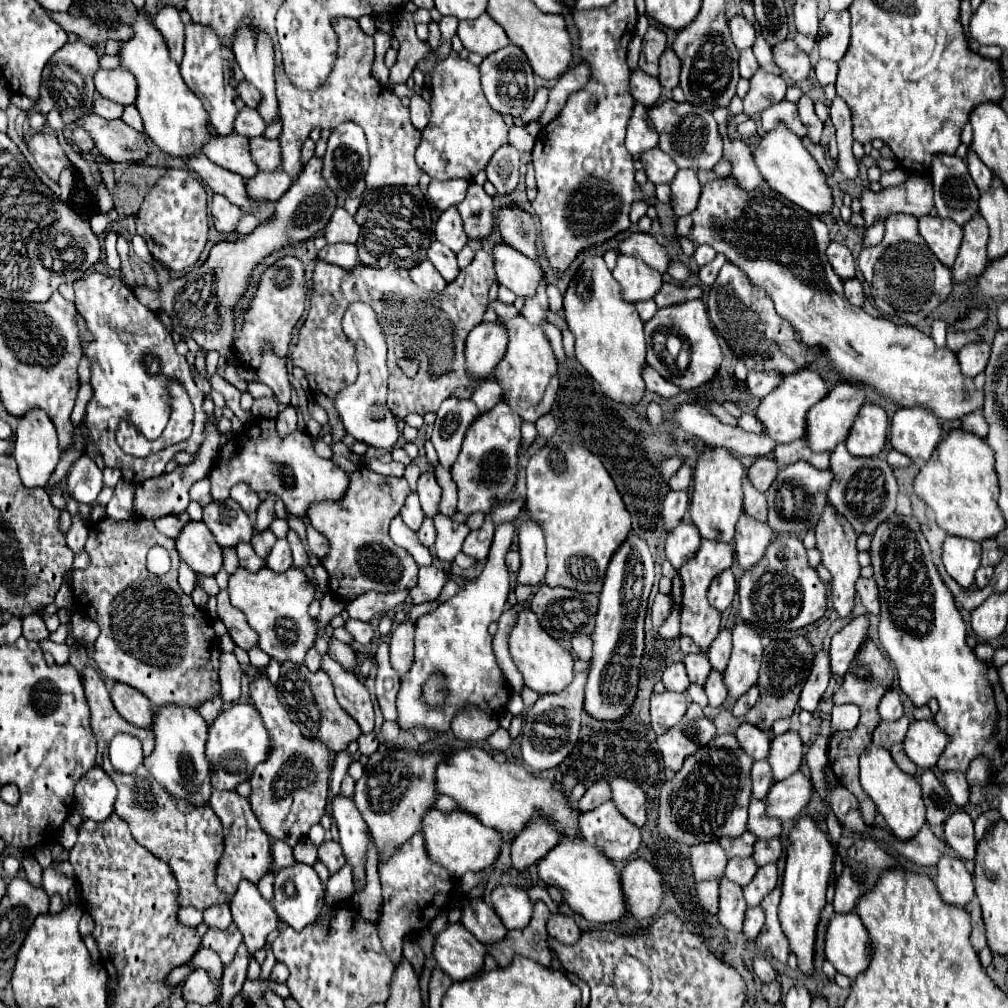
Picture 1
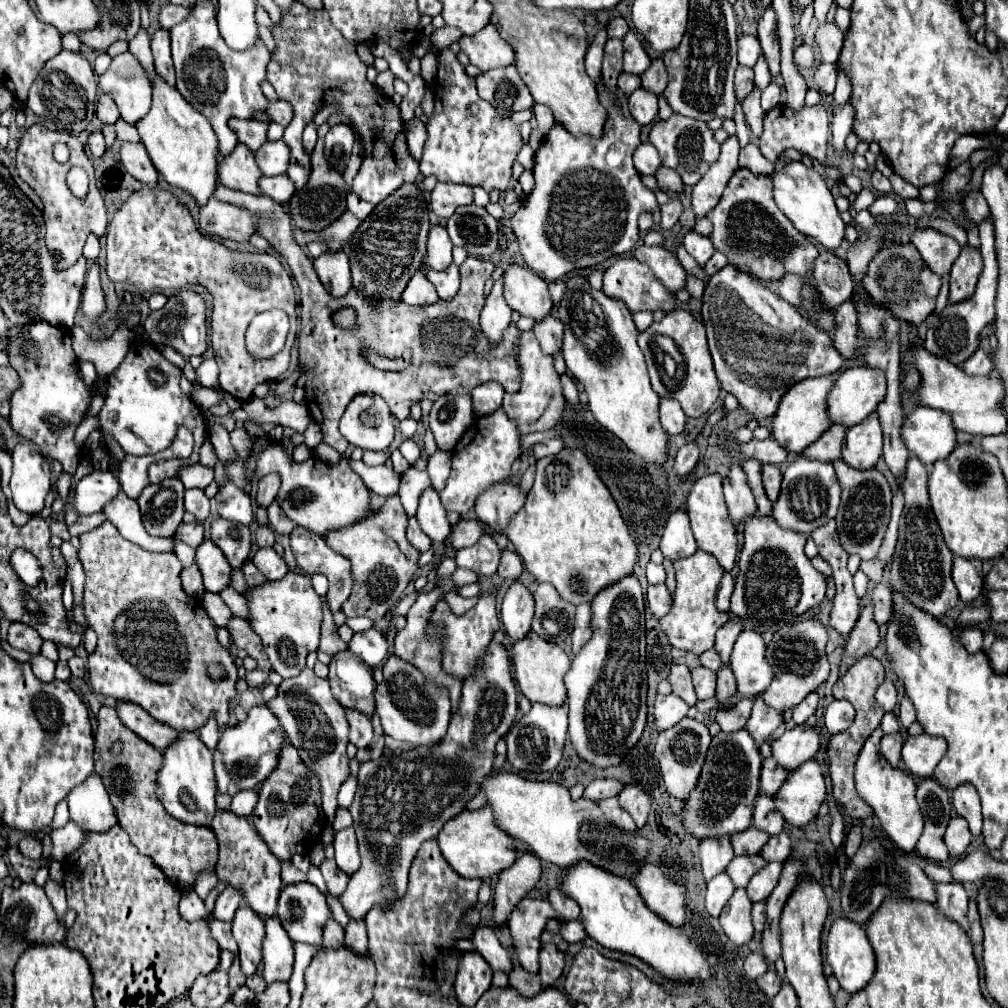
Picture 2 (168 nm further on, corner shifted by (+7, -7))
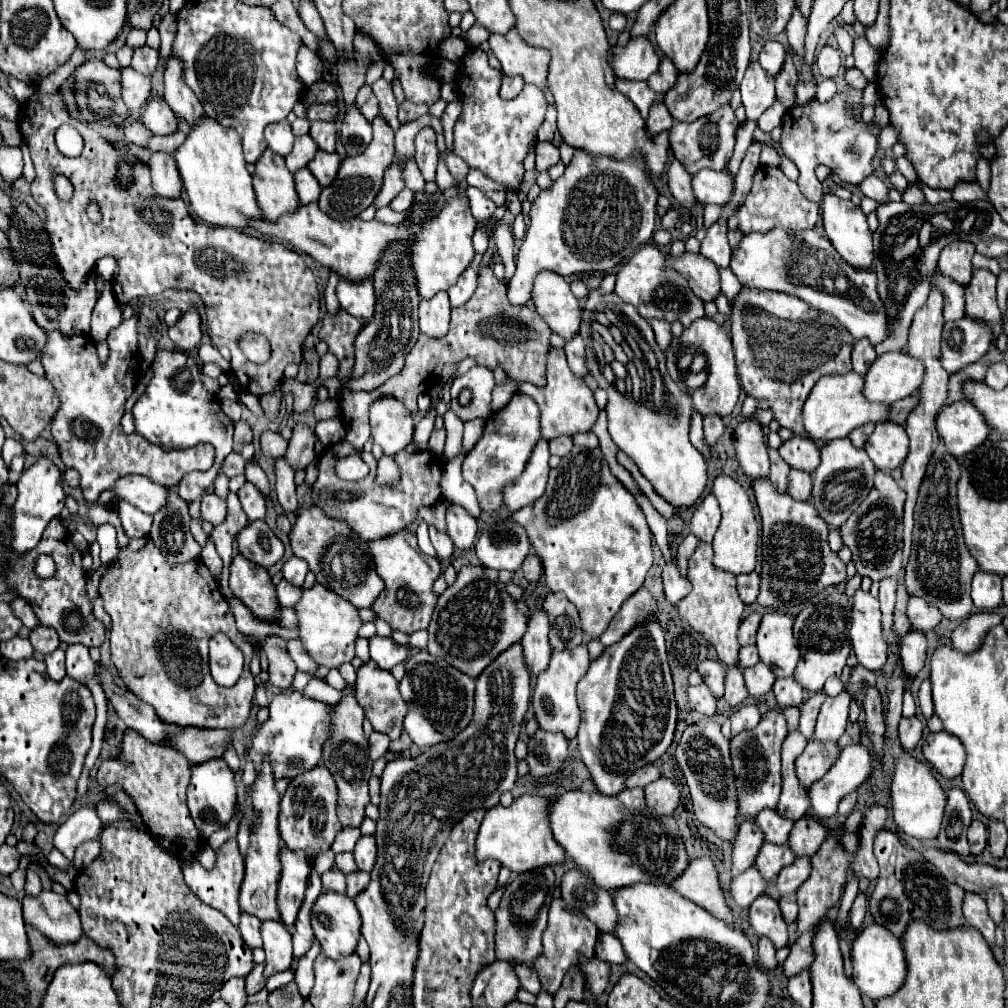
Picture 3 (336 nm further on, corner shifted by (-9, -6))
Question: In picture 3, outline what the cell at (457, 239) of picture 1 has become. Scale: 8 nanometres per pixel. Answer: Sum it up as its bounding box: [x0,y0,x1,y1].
[252,195,476,299]

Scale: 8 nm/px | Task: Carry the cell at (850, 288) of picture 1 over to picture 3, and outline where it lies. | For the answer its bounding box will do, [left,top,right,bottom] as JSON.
[852,339,876,375]

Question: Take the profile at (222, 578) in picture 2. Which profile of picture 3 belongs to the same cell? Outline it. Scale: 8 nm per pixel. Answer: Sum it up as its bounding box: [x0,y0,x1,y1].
[230,555,280,623]

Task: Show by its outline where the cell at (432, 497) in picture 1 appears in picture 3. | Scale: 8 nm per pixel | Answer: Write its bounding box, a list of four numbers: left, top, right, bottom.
[446,505,478,549]

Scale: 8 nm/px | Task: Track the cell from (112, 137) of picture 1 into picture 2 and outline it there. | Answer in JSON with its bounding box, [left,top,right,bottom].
[120,142,158,186]

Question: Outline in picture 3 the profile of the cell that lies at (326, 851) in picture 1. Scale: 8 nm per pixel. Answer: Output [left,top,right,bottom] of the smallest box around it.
[346,871,370,897]

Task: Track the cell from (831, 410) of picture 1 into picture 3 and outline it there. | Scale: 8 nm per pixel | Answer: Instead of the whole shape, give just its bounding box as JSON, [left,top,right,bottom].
[864,353,924,403]

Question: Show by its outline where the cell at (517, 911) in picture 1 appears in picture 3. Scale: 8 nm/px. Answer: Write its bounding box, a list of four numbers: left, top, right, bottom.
[534,899,600,995]

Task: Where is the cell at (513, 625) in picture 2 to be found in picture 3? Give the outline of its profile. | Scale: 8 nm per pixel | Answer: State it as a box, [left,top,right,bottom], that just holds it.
[520,609,552,677]

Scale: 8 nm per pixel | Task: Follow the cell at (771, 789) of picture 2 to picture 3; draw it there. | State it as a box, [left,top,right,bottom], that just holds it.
[796,739,840,787]

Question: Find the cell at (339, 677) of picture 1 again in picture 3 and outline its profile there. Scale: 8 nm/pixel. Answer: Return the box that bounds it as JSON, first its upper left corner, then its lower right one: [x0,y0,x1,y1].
[368,733,390,761]

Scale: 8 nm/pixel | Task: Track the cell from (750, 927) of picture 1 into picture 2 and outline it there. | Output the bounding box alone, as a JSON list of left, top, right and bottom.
[752,902,766,938]

